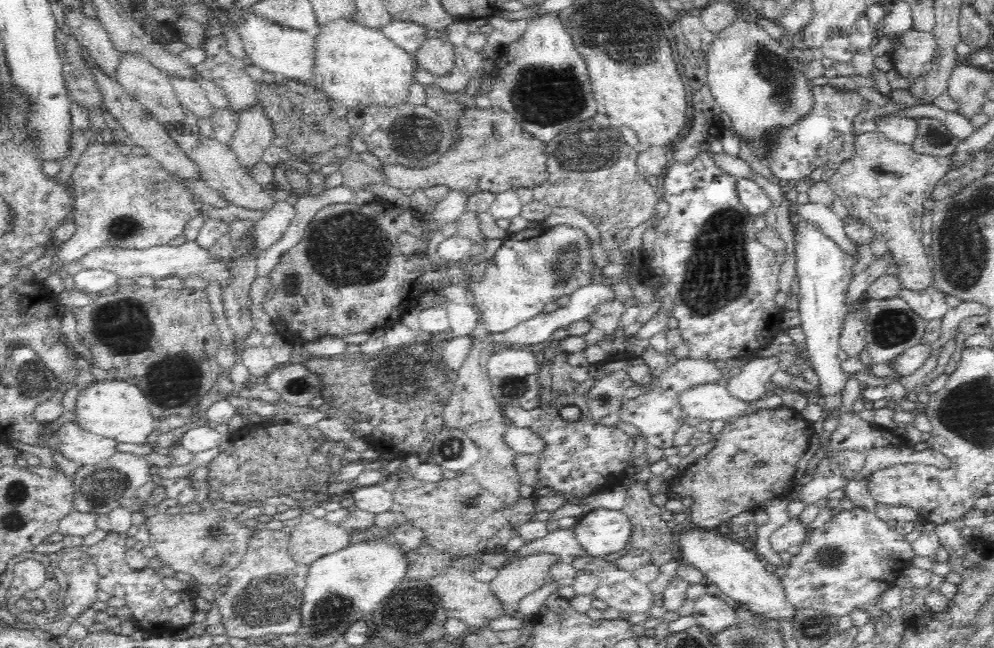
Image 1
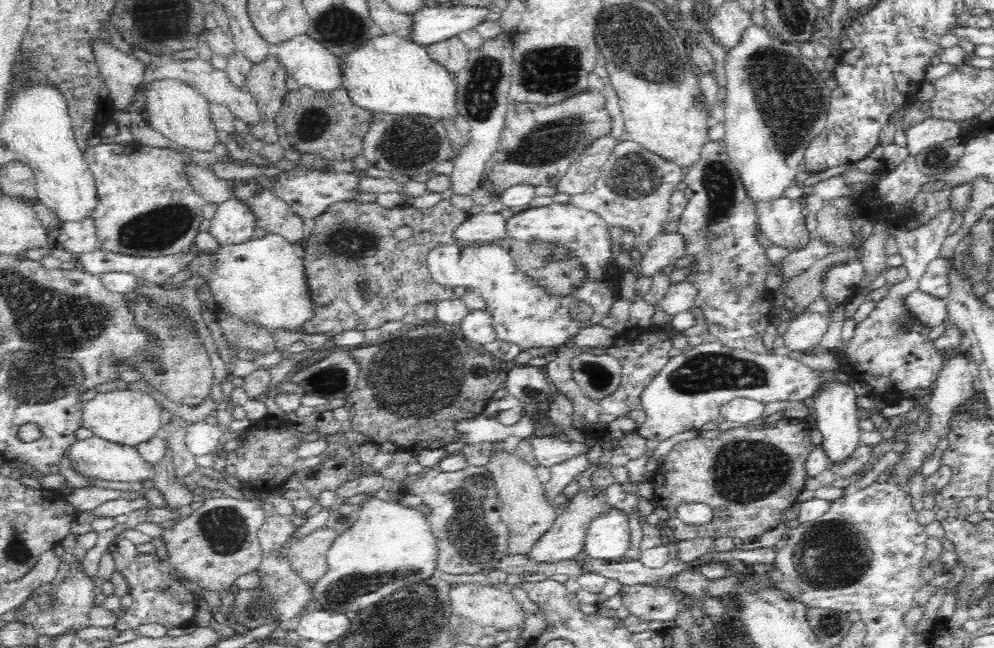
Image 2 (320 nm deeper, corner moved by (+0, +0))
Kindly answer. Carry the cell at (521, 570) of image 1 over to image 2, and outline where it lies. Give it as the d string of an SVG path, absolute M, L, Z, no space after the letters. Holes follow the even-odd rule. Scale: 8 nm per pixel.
M590 487L586 491L580 491L569 499L569 504L563 506L564 512L555 518L555 521L537 538L532 546L525 552L525 557L534 562L568 562L578 552L583 551L583 540L588 523L602 511L612 507L606 501L606 492L599 492Z

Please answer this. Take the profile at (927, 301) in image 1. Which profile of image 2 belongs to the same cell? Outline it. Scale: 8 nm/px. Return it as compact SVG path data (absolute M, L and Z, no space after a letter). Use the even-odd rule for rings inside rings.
M937 257L927 267L926 273L919 281L917 290L947 302L948 296L951 294L950 276L952 270L954 270L952 259Z

